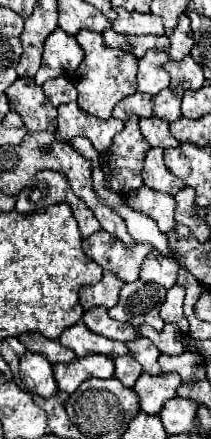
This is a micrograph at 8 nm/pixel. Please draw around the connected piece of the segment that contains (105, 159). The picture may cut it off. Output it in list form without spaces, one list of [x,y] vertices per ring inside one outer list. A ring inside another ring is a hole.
[[[130,116],[124,130],[114,136],[112,148],[100,156],[100,166],[104,170],[108,186],[126,196],[142,186],[142,166],[150,144],[142,138],[138,128],[138,116]]]

